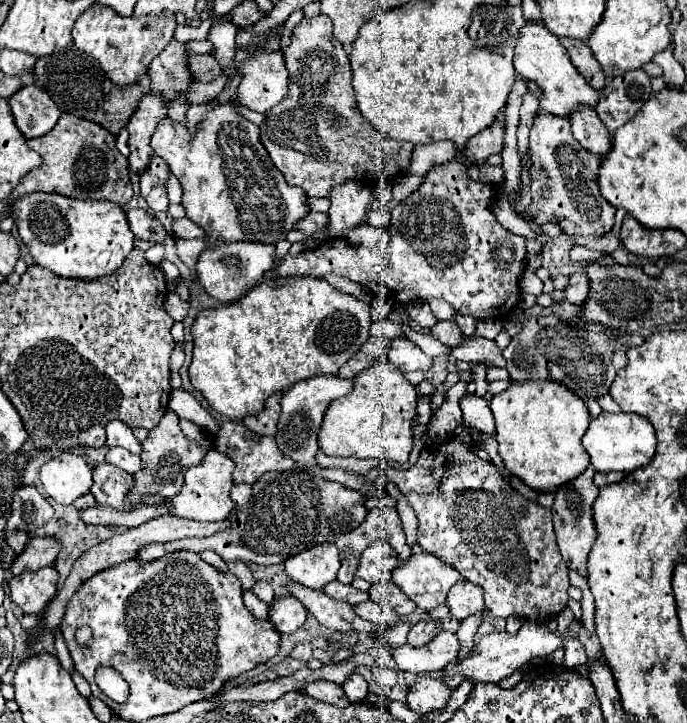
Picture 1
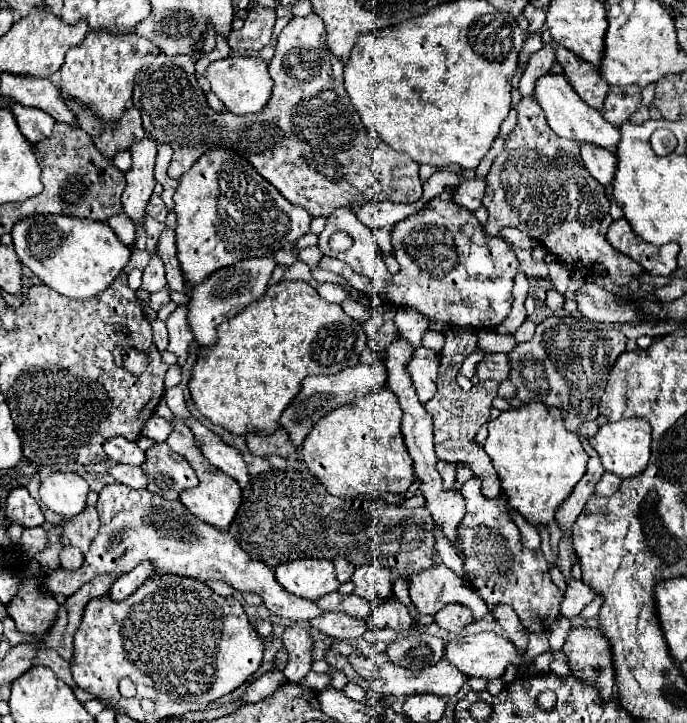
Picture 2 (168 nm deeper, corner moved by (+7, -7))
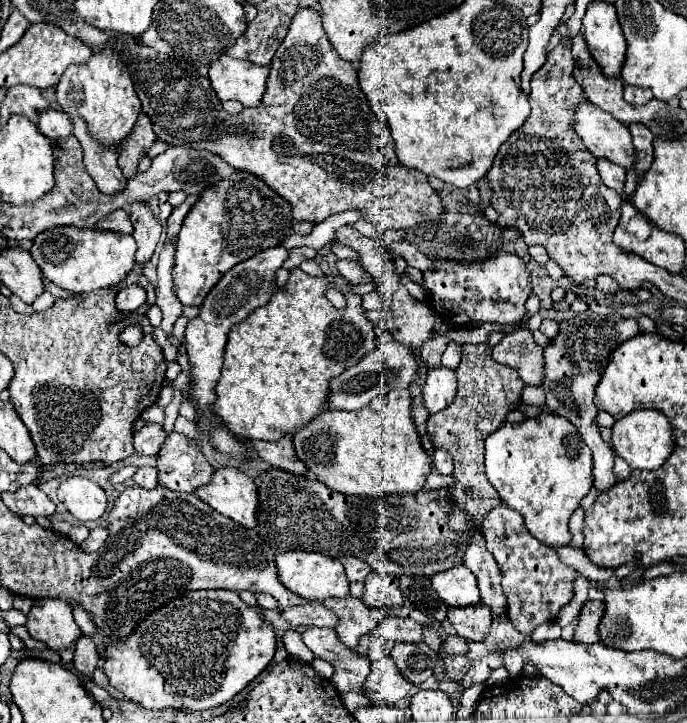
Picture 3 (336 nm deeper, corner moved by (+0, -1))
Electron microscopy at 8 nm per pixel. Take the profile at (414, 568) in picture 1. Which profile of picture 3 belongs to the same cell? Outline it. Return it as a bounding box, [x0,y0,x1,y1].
[431,566,481,606]

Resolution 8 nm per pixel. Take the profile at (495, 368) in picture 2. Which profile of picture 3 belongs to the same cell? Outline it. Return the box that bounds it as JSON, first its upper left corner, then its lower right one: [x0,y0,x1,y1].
[493,328,545,386]

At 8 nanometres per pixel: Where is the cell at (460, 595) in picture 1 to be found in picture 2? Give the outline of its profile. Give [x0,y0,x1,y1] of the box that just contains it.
[434,604,472,634]

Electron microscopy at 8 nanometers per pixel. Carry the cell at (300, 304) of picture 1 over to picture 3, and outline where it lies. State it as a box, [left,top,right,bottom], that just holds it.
[215,268,375,440]

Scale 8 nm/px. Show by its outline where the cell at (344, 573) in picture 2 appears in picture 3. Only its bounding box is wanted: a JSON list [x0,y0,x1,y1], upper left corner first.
[343,556,371,582]

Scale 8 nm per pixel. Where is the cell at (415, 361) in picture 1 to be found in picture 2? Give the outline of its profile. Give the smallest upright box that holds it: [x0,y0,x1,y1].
[406,346,440,404]

